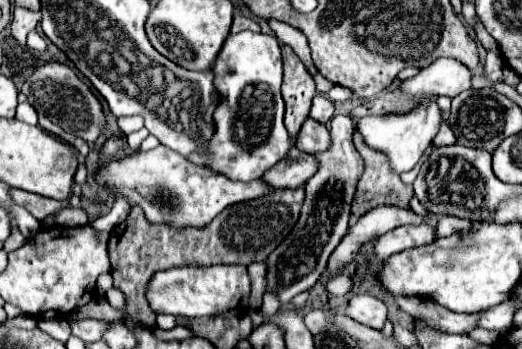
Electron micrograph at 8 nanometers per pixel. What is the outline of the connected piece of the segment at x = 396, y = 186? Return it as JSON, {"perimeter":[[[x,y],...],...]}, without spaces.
{"perimeter":[[[355,132],[355,148],[365,160],[365,172],[359,180],[359,190],[355,192],[353,214],[363,216],[369,208],[375,208],[379,204],[407,208],[409,198],[413,196],[413,186],[403,184],[401,178],[387,168],[387,160],[383,160],[383,154],[371,152],[371,148],[363,144],[359,132]]]}

